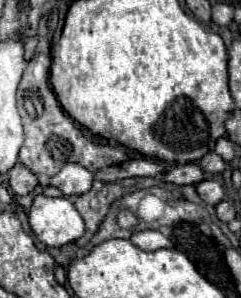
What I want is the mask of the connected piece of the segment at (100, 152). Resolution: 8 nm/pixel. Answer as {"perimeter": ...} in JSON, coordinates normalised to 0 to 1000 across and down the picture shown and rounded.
{"perimeter":[[[145,178],[71,299],[71,366],[87,379],[95,440],[104,440],[104,473],[79,507],[79,540],[112,567],[129,567],[145,587],[195,587],[195,594],[220,594],[228,581],[245,581],[253,560],[278,547],[328,547],[378,581],[394,581],[427,560],[494,554],[527,540],[535,520],[519,507],[485,493],[452,493],[452,487],[394,487],[386,473],[344,460],[344,446],[303,413],[303,399],[253,366],[237,326],[220,319],[203,292],[203,218],[212,218],[203,185]]]}

